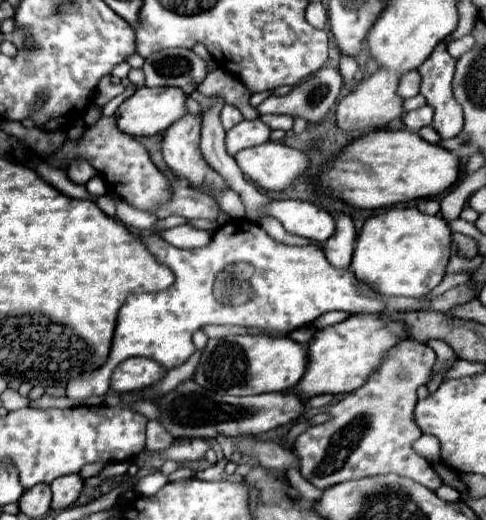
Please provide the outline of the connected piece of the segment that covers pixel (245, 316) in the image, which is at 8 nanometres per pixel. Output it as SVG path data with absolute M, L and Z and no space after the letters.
M245 219L227 221L207 247L201 249L177 249L159 235L143 237L147 249L165 265L169 265L175 273L175 283L159 293L135 293L129 301L119 309L115 337L111 345L111 353L107 363L91 373L89 377L75 377L67 385L67 397L75 401L75 405L83 405L85 399L93 395L105 395L109 389L111 373L119 363L129 357L149 357L159 361L163 367L173 369L187 361L187 357L195 351L191 335L205 325L243 325L267 329L273 333L289 333L293 329L305 327L313 323L319 315L327 311L347 311L347 313L383 313L385 303L379 297L367 297L359 291L359 279L349 269L333 269L325 259L321 249L315 247L289 247L273 241L257 223Z

